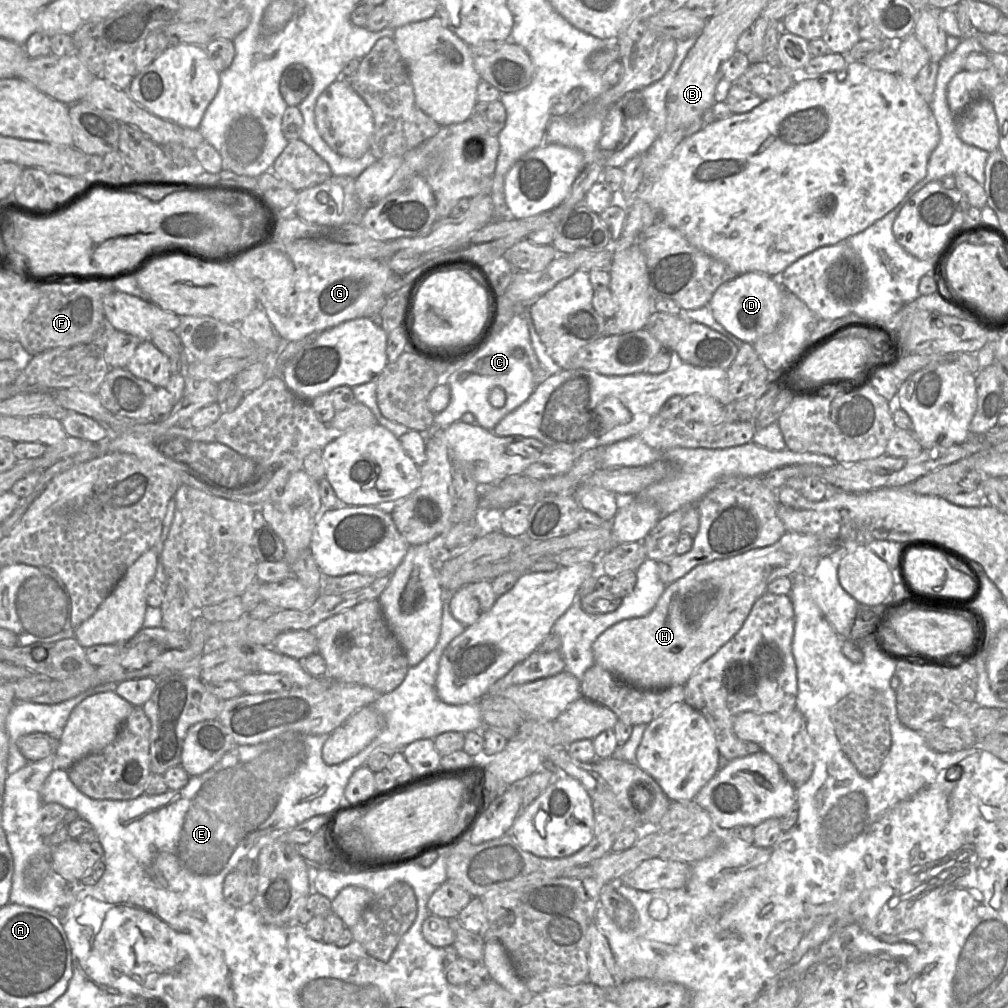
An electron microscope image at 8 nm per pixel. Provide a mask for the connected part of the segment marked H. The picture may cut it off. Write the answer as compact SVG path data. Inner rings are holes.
M786 532L770 546L696 566L685 576L666 586L649 614L622 620L606 629L592 646L595 663L621 681L638 689L662 689L685 685L693 672L739 631L754 602L767 592L768 585L777 578L789 577L797 573L805 557L817 554L817 546L820 543L838 543L839 547L843 546L840 541L821 541L811 534ZM700 593L706 595L708 605L700 615L699 622L690 624L685 613L685 602Z

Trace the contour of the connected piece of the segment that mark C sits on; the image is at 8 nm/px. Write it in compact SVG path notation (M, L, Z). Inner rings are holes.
M517 314L479 351L460 361L460 368L445 378L451 399L443 411L434 415L434 428L445 428L458 422L468 412L475 417L478 426L492 431L505 416L532 395L536 387L536 375L529 365L532 359L535 359L535 352L528 323L523 314ZM494 388L503 389L506 395L506 402L500 408L493 407L489 401L489 394Z

